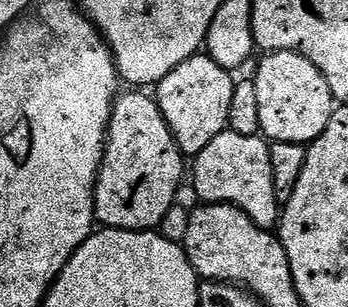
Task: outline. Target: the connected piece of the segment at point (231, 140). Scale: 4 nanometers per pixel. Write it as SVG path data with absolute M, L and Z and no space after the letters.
M225 131L210 147L194 158L190 169L190 185L196 188L201 202L210 205L238 207L255 225L272 231L277 228L282 206L274 191L274 175L270 167L270 145L263 136L251 137Z

